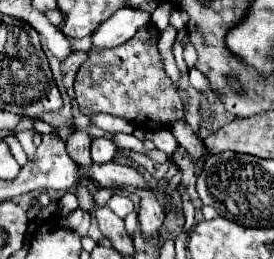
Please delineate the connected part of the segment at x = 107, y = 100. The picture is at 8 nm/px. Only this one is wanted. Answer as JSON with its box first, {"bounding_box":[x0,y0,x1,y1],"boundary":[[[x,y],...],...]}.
{"bounding_box":[75,24,183,130],"boundary":[[[147,24],[137,34],[117,48],[91,48],[89,58],[81,64],[75,78],[75,100],[83,114],[107,112],[125,118],[139,130],[161,130],[183,120],[183,104],[175,84],[163,70],[163,60],[157,48],[159,30]]]}

